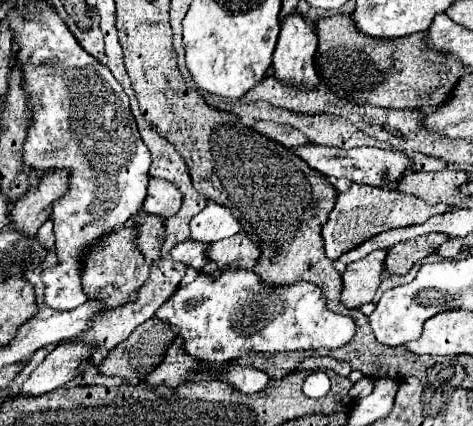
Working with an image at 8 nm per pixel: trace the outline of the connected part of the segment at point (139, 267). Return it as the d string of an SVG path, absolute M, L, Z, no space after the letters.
M131 226L119 228L119 232L115 232L107 244L99 244L95 252L87 252L87 256L83 256L83 292L87 292L87 300L107 300L109 310L135 302L147 276L149 264L133 244Z

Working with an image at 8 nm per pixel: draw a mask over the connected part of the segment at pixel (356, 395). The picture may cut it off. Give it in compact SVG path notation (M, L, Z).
M364 376L360 381L353 385L349 391L349 395L354 401L367 397L374 388L373 378Z

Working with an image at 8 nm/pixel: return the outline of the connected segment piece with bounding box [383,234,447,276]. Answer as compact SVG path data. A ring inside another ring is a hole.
M425 234L395 244L387 250L387 260L383 268L385 276L405 276L415 262L433 254L443 244L443 240L447 240L447 236L443 234Z

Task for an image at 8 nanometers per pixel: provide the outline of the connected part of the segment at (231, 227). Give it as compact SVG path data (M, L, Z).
M207 202L207 206L191 220L191 240L213 244L217 240L229 238L241 230L239 222L233 214L215 202Z

